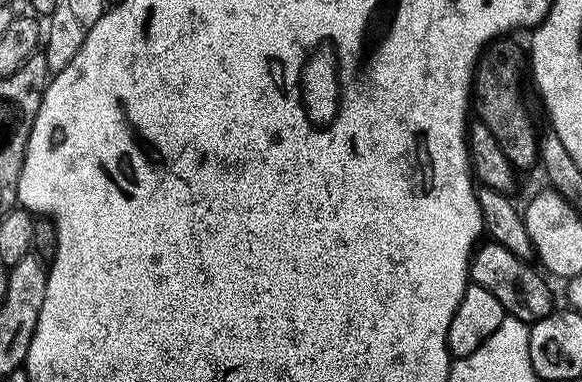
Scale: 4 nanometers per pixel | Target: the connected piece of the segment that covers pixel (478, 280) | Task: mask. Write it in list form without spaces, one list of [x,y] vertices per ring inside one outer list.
[[[489,240],[478,245],[473,255],[471,282],[474,286],[487,288],[487,292],[491,292],[491,296],[495,296],[495,300],[503,304],[508,317],[534,324],[551,317],[555,312],[555,306],[553,290],[545,283],[546,275],[540,269],[532,270],[529,265],[526,259],[515,256],[515,252],[507,252],[507,248]]]

